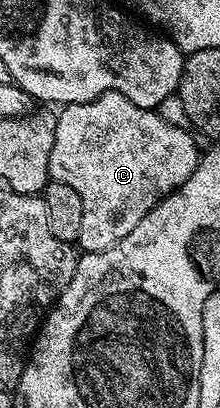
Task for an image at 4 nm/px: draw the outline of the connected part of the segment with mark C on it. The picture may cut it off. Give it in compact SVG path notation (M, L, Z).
M106 92L89 102L70 102L61 110L64 111L59 111L56 114L54 149L50 151L48 177L53 182L61 182L62 184L69 185L70 188L74 188L74 192L78 192L78 197L82 200L82 232L78 239L78 246L81 251L105 250L114 244L118 244L118 240L122 240L122 236L130 236L130 232L134 232L134 227L138 224L138 220L142 220L142 216L146 216L146 212L153 210L167 194L179 188L190 176L190 172L194 172L194 168L200 162L201 147L196 147L195 140L191 138L193 135L183 125L180 127L175 126L172 122L167 122L160 115L160 112L156 110L138 108L138 104L134 104L134 100L126 100L126 96L122 96L118 92Z

